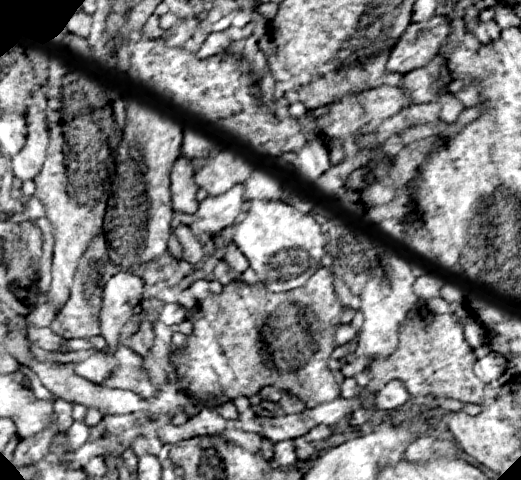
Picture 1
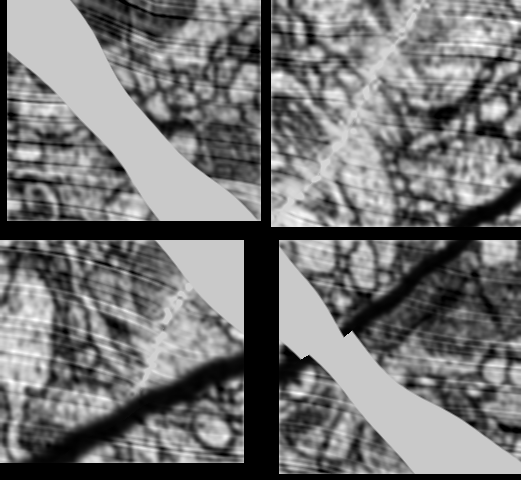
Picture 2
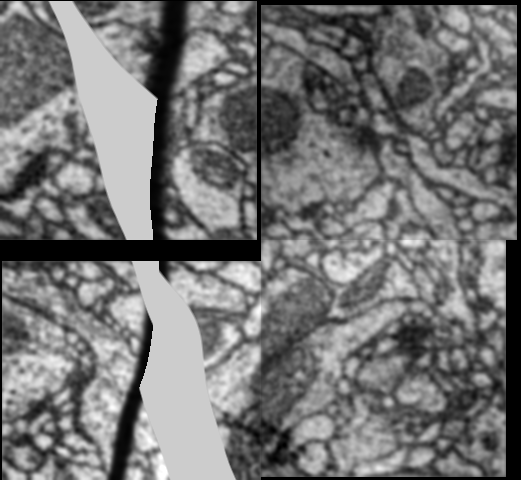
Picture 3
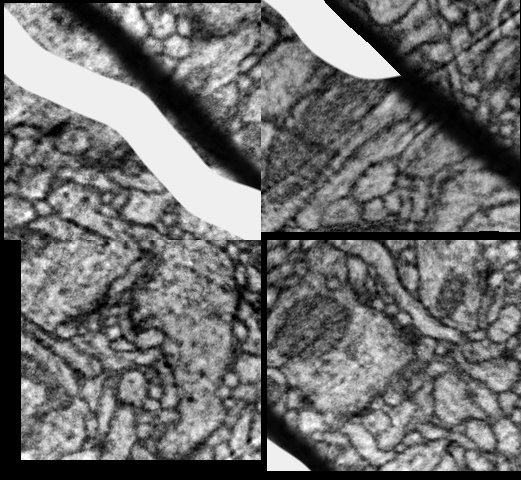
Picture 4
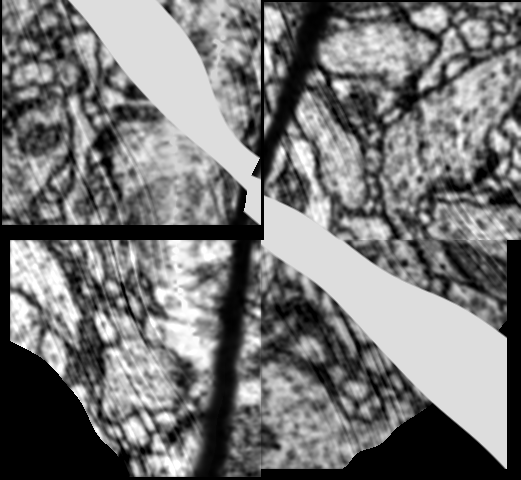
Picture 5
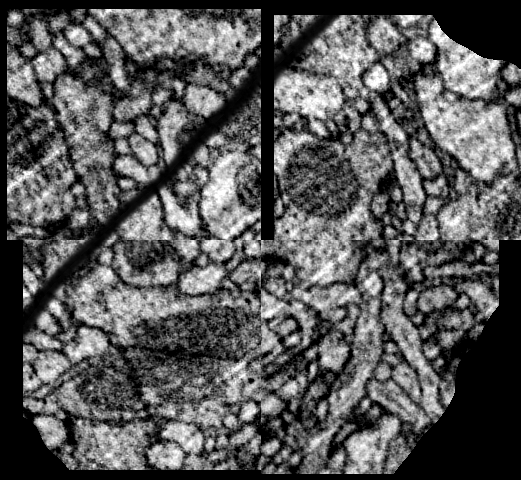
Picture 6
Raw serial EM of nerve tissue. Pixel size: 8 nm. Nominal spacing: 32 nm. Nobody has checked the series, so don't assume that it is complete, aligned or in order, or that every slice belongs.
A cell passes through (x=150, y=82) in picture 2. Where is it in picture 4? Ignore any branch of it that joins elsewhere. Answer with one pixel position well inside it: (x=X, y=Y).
(x=163, y=25)

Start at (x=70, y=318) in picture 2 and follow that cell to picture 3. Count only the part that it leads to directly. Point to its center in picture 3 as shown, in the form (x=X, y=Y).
(x=328, y=35)

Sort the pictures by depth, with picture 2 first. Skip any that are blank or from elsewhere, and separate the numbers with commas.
2, 6, 3, 1, 5, 4

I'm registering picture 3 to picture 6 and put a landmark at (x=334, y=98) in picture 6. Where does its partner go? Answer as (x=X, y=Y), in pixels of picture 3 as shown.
(x=214, y=44)

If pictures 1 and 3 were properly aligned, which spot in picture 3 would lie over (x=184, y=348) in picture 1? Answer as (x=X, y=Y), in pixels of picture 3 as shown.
(x=343, y=195)

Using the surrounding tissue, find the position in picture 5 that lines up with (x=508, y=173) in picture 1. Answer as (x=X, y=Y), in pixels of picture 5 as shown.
(x=282, y=443)

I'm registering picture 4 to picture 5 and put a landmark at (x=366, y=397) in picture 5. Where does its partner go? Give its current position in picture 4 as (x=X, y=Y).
(x=13, y=151)

